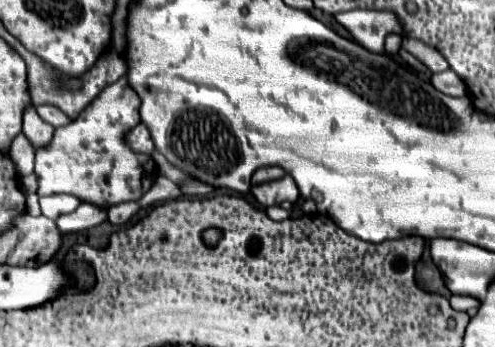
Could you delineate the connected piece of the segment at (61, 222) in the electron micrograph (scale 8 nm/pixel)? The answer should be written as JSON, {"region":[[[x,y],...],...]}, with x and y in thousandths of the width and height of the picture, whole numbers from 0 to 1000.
{"region":[[[164,588],[152,611],[143,617],[127,617],[111,634],[115,657],[135,674],[135,669],[168,669],[180,657],[204,646],[216,631],[216,608],[208,599],[190,594],[188,588]]]}

